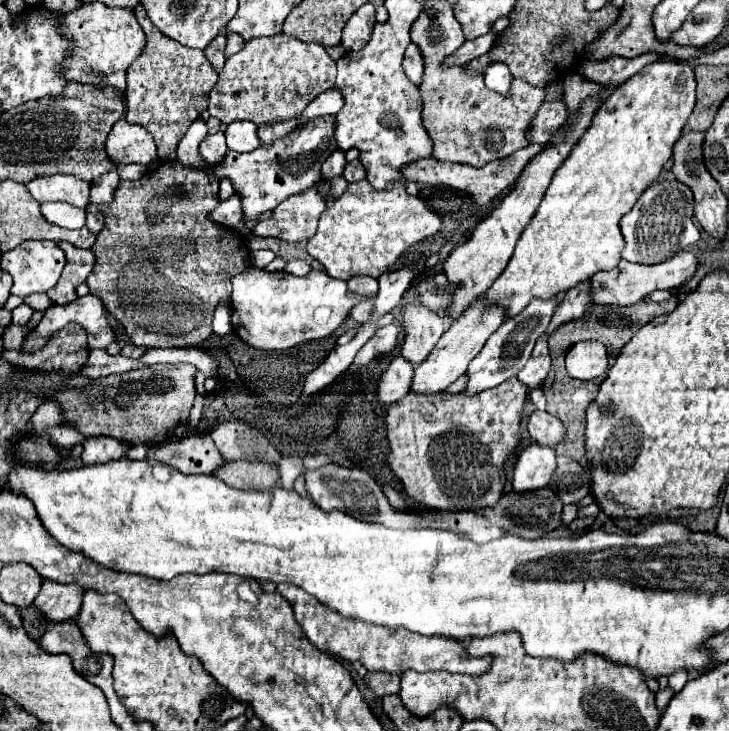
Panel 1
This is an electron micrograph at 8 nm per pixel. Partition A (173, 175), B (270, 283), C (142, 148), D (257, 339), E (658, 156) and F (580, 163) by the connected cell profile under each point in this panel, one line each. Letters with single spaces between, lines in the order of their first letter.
A
B D
C
E F

